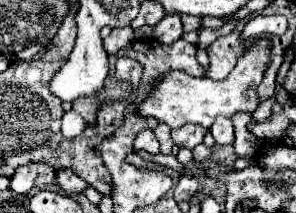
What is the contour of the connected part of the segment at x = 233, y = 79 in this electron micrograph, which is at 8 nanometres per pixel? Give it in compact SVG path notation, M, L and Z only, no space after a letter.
M268 38L256 40L238 58L238 64L228 74L228 78L220 80L220 82L214 82L208 76L194 78L194 76L190 76L186 72L172 70L172 72L160 76L156 80L150 94L140 102L136 114L138 116L152 116L158 122L168 124L170 128L180 128L180 126L184 126L188 122L210 128L216 116L228 116L230 118L234 112L254 112L258 108L256 88L262 82L264 70L268 68L270 50L272 50L272 44L270 44Z

